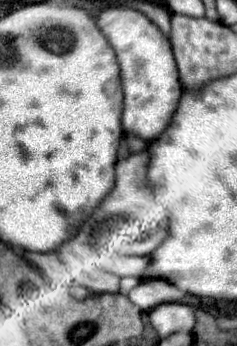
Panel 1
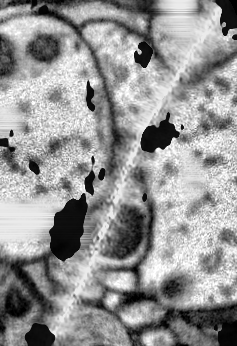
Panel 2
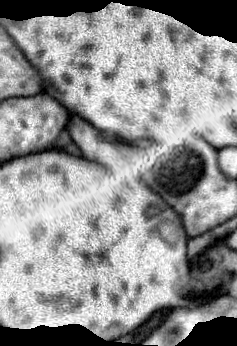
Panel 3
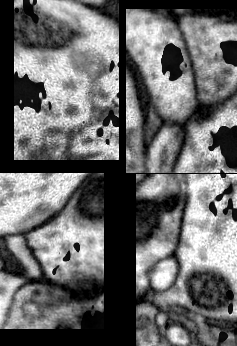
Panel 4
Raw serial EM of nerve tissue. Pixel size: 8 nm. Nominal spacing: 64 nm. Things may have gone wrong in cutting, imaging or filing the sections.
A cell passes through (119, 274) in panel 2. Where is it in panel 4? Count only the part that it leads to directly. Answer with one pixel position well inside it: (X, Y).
(165, 272)

